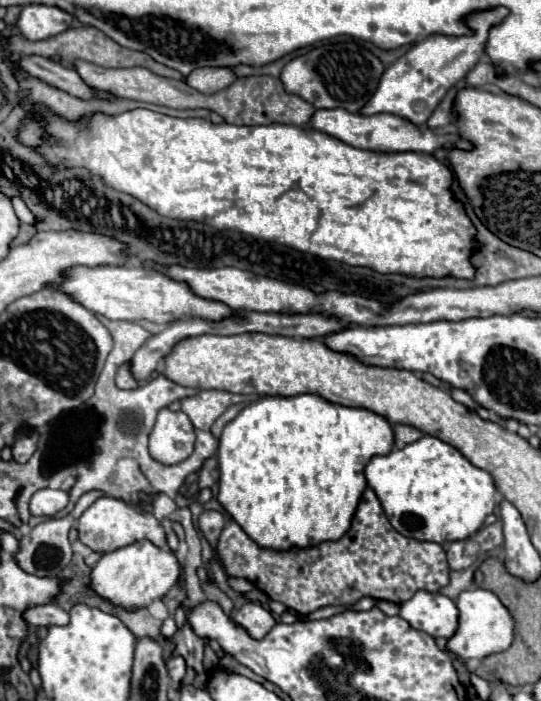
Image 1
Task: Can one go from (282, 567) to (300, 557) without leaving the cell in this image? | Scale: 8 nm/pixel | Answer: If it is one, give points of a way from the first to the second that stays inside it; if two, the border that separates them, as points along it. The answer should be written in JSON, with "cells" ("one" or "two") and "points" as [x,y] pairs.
{"cells":"one","points":[[291,560]]}

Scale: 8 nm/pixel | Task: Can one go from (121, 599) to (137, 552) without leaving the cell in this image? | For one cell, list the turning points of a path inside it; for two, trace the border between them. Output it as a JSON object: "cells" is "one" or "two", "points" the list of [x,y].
{"cells":"one","points":[[130,576]]}

